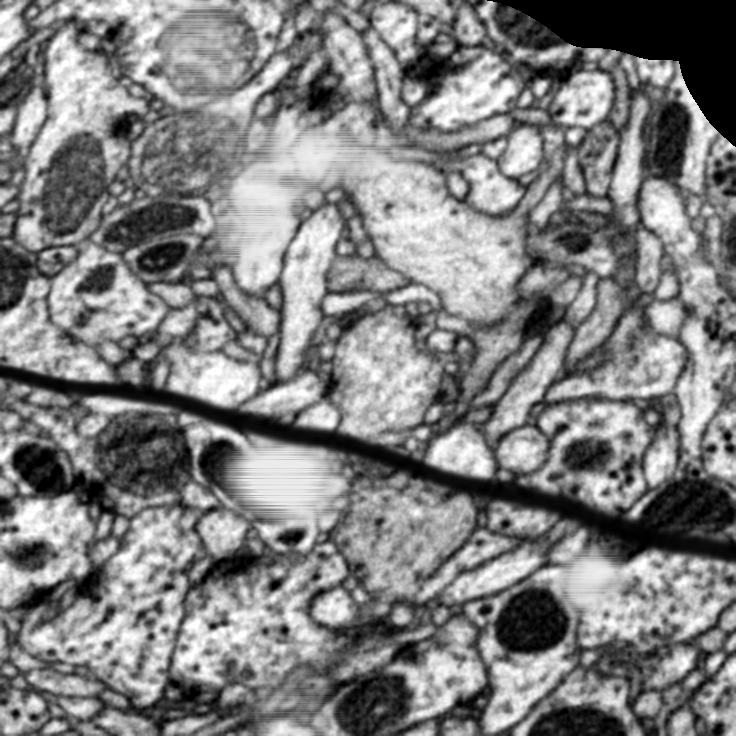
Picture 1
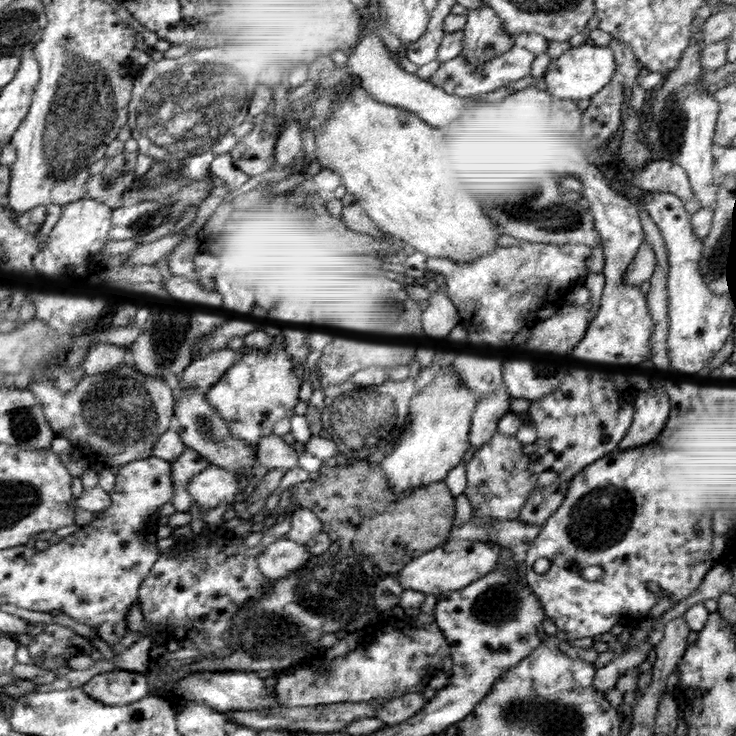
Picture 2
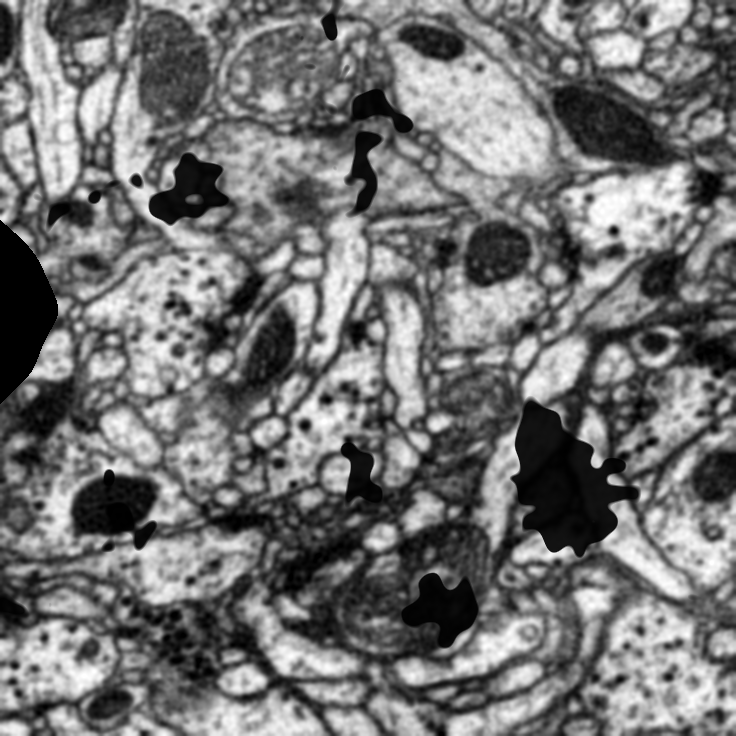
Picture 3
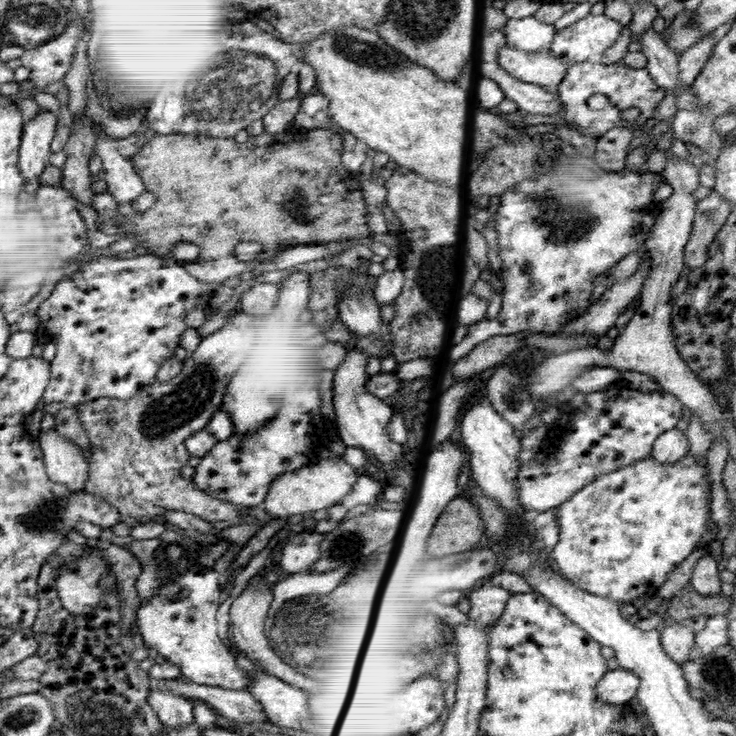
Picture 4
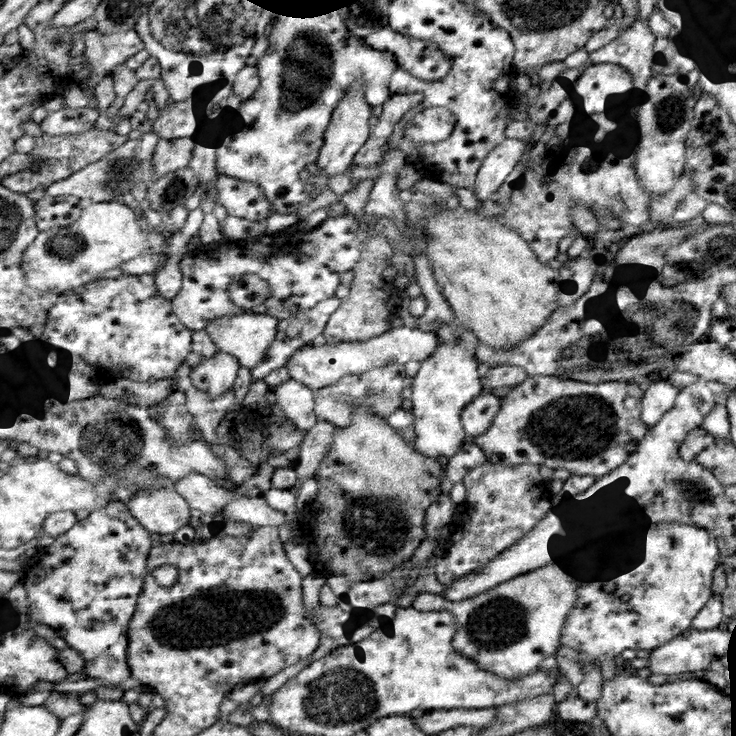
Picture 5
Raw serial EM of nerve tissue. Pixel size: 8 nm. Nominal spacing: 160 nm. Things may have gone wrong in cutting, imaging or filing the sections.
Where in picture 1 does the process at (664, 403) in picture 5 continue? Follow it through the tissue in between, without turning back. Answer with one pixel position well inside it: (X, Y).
(660, 462)

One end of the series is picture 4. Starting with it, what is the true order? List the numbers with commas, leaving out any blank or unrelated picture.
4, 3, 2, 1, 5

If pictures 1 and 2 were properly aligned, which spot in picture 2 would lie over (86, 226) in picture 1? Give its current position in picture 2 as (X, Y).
(84, 181)

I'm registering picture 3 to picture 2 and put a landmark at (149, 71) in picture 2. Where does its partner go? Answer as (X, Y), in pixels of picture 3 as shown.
(239, 38)

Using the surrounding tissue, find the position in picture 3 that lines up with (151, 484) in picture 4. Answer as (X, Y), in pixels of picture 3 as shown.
(219, 472)

